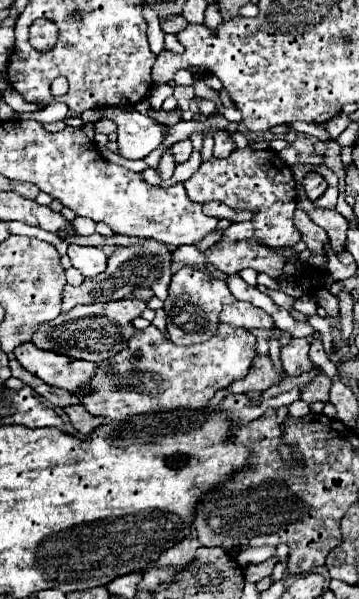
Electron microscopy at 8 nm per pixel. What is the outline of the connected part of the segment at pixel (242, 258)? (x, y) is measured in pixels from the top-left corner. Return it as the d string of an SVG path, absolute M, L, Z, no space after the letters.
M233 222L225 232L223 238L209 246L207 250L199 250L197 246L177 246L173 252L173 262L181 266L191 266L191 268L205 268L207 264L213 264L217 270L225 270L225 274L237 274L243 268L253 268L257 272L265 272L271 278L279 278L281 270L285 266L285 260L289 256L277 256L273 250L267 246L261 246L257 240L253 240L253 224L249 222Z

